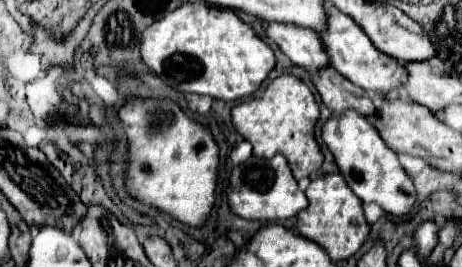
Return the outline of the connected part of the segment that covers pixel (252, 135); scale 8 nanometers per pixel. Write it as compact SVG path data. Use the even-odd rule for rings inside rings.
M282 74L274 78L260 98L246 100L232 108L232 124L244 140L248 140L254 148L254 156L268 158L276 152L282 152L288 160L292 176L296 180L312 176L320 170L324 162L324 154L320 152L314 140L314 124L320 110L310 94L308 86L292 74Z

